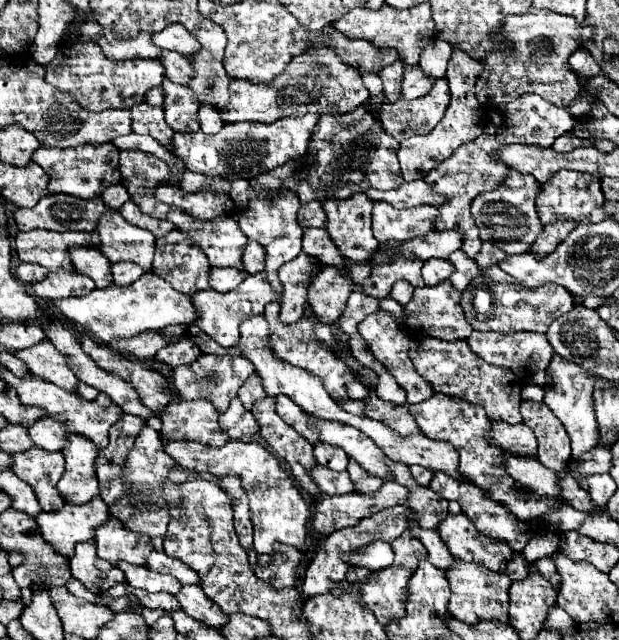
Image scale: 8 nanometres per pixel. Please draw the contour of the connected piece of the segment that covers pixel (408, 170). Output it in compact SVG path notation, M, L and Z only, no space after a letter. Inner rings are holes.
M454 51L450 63L448 63L448 71L446 71L446 79L450 83L450 107L444 115L444 119L424 137L410 137L400 145L398 151L398 159L400 159L400 169L402 169L402 177L404 181L414 181L414 179L424 179L424 175L430 173L430 169L438 167L444 159L448 159L460 145L474 141L478 135L482 135L482 127L486 127L486 107L476 99L474 93L474 85L476 79L482 73L482 63L470 59L468 55L462 55L460 51Z

